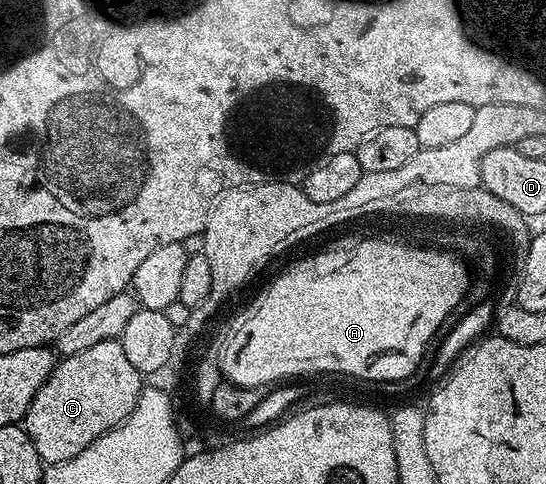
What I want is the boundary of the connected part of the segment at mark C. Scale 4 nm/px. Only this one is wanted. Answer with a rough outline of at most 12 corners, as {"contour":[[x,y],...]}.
{"contour":[[117,339],[59,359],[24,421],[43,465],[76,458],[142,393]]}

